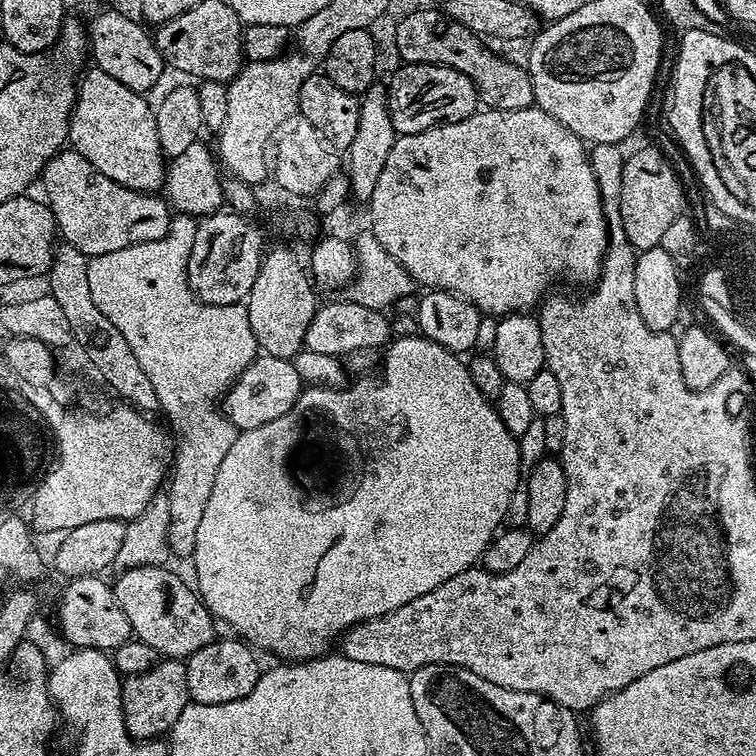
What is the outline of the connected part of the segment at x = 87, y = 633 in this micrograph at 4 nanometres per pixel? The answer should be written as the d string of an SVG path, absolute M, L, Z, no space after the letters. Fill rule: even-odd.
M99 575L73 576L65 584L68 585L60 596L56 616L60 619L61 634L72 643L73 649L111 650L133 639L130 622L126 614L122 614L122 606L118 606L109 581L104 581Z

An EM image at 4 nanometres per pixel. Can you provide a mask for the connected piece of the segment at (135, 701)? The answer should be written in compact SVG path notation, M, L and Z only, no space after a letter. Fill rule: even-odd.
M157 659L150 670L124 676L120 682L122 714L126 730L133 740L154 740L169 735L182 710L190 703L186 686L186 663L183 660Z

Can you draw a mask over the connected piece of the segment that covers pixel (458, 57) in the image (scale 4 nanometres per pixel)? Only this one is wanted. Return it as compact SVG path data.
M420 8L404 16L396 24L396 52L406 64L444 64L466 74L476 86L479 103L491 110L522 110L535 105L534 90L527 67L511 64L495 56L480 36L466 26L450 22L443 11Z

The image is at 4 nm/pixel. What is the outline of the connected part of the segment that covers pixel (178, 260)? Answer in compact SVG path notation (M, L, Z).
M176 214L168 233L154 242L138 242L114 254L98 254L88 262L91 297L106 314L119 333L126 338L131 352L138 358L143 373L150 378L160 403L159 411L168 415L174 433L174 455L170 461L170 475L166 480L166 495L170 506L169 553L173 557L191 557L198 538L198 526L206 511L210 490L214 490L214 474L222 466L222 458L234 446L238 430L225 418L218 407L228 387L239 378L242 370L258 355L254 330L250 330L247 303L207 304L197 298L188 287L188 266L196 244L197 217Z

